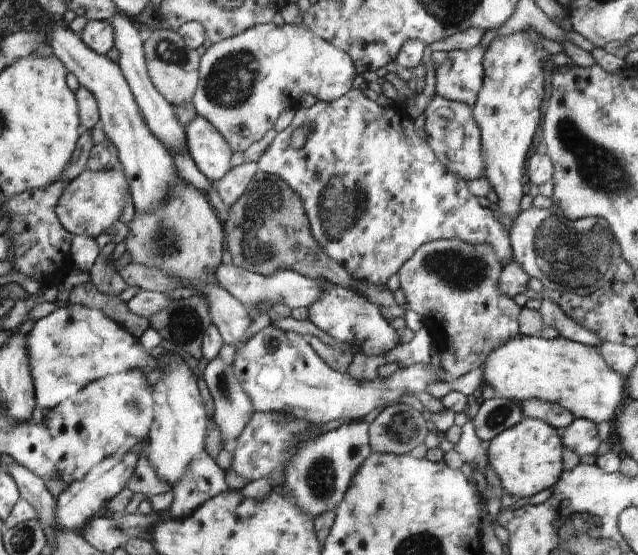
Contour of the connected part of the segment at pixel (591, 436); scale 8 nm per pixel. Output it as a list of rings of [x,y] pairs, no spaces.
[[[574,419],[570,426],[561,430],[563,446],[581,456],[596,456],[600,440],[596,423],[588,419]]]

